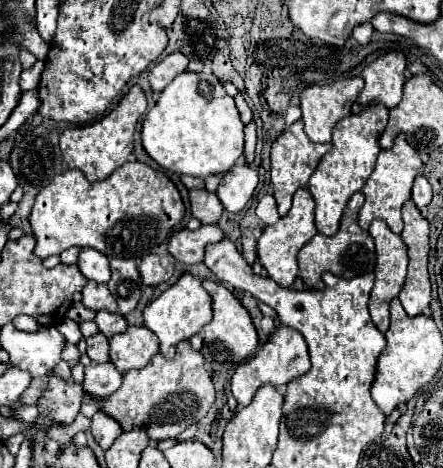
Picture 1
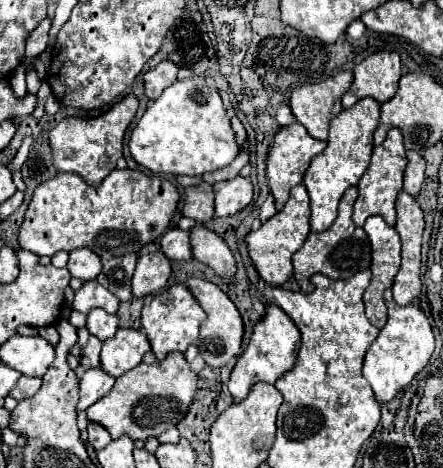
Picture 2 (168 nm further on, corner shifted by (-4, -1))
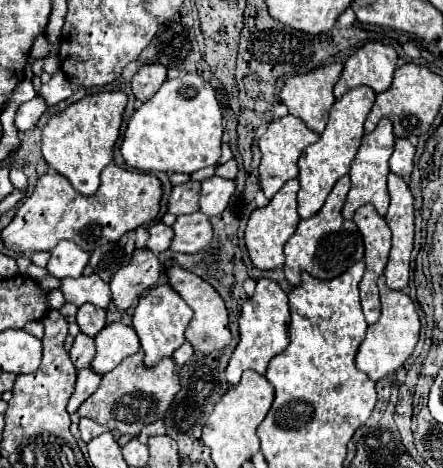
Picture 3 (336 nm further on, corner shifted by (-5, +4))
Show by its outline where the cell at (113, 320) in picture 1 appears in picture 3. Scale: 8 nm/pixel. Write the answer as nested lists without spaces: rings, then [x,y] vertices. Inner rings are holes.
[[[84,303],[76,313],[76,323],[80,327],[80,333],[96,337],[96,333],[106,325],[106,311],[92,303]]]

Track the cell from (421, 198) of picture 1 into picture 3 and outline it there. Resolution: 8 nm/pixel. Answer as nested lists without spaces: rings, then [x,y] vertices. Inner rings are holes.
[[[396,139],[394,141],[394,153],[390,157],[390,171],[400,175],[402,179],[408,179],[412,173],[412,165],[414,165],[414,153],[416,147],[408,141],[408,139]]]

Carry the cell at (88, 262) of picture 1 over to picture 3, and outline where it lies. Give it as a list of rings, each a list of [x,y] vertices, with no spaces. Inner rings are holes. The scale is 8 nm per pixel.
[[[60,241],[50,251],[50,259],[46,263],[46,271],[56,279],[80,277],[82,269],[86,265],[88,265],[88,253],[86,251],[80,251],[74,243]]]

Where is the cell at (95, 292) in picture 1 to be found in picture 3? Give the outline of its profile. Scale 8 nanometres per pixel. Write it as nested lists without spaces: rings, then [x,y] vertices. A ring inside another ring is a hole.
[[[96,273],[82,275],[76,279],[62,279],[60,291],[68,303],[74,303],[76,307],[84,303],[92,303],[96,307],[106,309],[110,305],[110,287],[104,283]]]

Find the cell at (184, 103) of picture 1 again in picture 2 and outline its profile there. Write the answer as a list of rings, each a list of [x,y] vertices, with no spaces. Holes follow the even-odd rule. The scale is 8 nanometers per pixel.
[[[201,76],[177,80],[143,114],[131,132],[131,156],[155,174],[201,176],[231,164],[237,154],[237,138],[221,96]]]

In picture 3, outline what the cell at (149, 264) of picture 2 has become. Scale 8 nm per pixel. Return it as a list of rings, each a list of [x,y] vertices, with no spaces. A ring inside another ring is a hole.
[[[136,249],[130,263],[120,267],[110,279],[112,303],[120,311],[128,309],[134,303],[134,299],[144,295],[150,287],[158,283],[158,277],[160,277],[158,257],[148,249]]]

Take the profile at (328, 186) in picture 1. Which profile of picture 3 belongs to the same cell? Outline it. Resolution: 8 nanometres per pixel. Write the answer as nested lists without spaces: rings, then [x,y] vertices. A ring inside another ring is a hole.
[[[356,87],[346,91],[340,99],[334,101],[328,123],[324,133],[314,145],[308,145],[304,153],[298,159],[298,181],[300,181],[300,191],[298,191],[298,215],[302,219],[308,219],[308,215],[316,215],[320,207],[324,205],[324,199],[332,191],[336,179],[348,173],[348,167],[352,163],[352,155],[356,155],[356,147],[360,147],[360,139],[364,135],[364,119],[368,111],[372,109],[372,101],[376,99],[376,93],[370,87]]]

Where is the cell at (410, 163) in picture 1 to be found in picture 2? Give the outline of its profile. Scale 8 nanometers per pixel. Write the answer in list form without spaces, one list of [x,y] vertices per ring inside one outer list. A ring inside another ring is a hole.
[[[391,128],[387,134],[387,140],[381,146],[373,148],[373,158],[363,174],[363,180],[359,180],[359,198],[355,202],[353,210],[353,222],[357,226],[363,226],[369,216],[379,214],[389,226],[395,226],[397,220],[397,210],[395,210],[395,200],[397,194],[403,190],[403,178],[405,178],[405,168],[407,168],[407,154],[403,146],[403,134],[399,128]]]

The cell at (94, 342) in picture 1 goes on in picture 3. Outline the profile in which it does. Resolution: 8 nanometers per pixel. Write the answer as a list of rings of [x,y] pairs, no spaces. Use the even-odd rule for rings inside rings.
[[[78,333],[76,339],[74,339],[74,345],[70,349],[70,359],[72,359],[74,367],[76,369],[90,367],[90,361],[92,361],[92,355],[94,353],[96,353],[94,339],[92,337],[86,337],[84,333]]]

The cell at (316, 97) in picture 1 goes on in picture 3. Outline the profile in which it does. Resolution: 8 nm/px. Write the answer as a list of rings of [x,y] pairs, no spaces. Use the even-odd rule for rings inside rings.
[[[330,63],[304,75],[286,79],[280,99],[290,115],[300,117],[312,131],[322,133],[328,121],[328,111],[334,103],[332,87],[342,73],[342,63]]]

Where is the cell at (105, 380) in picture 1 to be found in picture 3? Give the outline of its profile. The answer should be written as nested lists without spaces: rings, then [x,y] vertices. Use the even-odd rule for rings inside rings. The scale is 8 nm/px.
[[[80,369],[78,371],[78,381],[76,381],[76,391],[74,395],[70,397],[68,405],[66,405],[66,411],[68,413],[74,413],[80,403],[84,403],[84,399],[88,399],[88,395],[92,395],[92,391],[96,391],[96,387],[100,385],[100,375],[96,375],[92,369]]]

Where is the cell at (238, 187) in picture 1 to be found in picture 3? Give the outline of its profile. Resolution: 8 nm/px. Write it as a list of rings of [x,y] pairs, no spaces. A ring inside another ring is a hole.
[[[210,177],[202,181],[202,191],[200,191],[200,211],[208,217],[214,217],[222,213],[234,193],[234,181],[222,179],[222,177]]]

